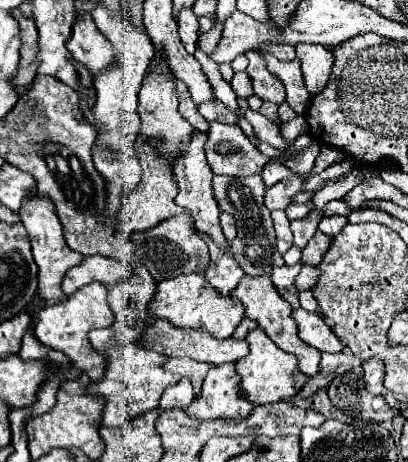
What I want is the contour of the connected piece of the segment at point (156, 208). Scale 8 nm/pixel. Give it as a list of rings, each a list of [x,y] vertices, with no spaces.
[[[138,139],[136,141],[136,151],[140,153],[140,165],[142,165],[142,181],[138,183],[138,187],[128,193],[124,197],[124,205],[122,205],[122,211],[120,211],[120,223],[118,225],[126,225],[128,227],[128,233],[134,233],[134,231],[146,231],[146,229],[152,229],[156,225],[160,225],[162,221],[174,217],[174,215],[180,215],[180,213],[186,213],[184,207],[178,207],[174,203],[174,197],[178,193],[178,187],[174,187],[174,177],[172,177],[172,171],[166,169],[166,165],[162,165],[162,161],[158,161],[158,157],[154,157],[154,149],[150,149],[150,145],[146,145],[146,141]]]

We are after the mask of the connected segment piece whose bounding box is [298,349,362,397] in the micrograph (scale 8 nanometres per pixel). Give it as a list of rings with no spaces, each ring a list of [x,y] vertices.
[[[348,349],[340,351],[340,353],[322,353],[322,369],[318,373],[318,377],[310,379],[306,383],[306,387],[298,393],[298,397],[308,397],[312,395],[314,391],[322,389],[322,387],[328,387],[330,381],[342,373],[348,373],[348,371],[354,371],[356,367],[360,367],[360,359],[356,359]]]

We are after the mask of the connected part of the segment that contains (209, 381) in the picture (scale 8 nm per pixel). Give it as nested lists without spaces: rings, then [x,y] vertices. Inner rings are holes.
[[[222,363],[210,369],[204,379],[202,395],[186,407],[186,413],[196,419],[246,419],[254,405],[242,401],[238,393],[238,373],[234,363]]]

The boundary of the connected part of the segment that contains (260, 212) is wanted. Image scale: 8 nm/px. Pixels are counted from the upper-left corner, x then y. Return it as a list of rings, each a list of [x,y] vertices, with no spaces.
[[[214,175],[214,195],[222,211],[228,211],[234,215],[238,223],[238,235],[230,241],[232,255],[236,263],[242,267],[242,271],[248,277],[260,277],[270,275],[272,269],[282,267],[284,259],[276,249],[276,235],[272,229],[270,211],[264,205],[264,183],[262,177],[226,177],[226,175]]]

